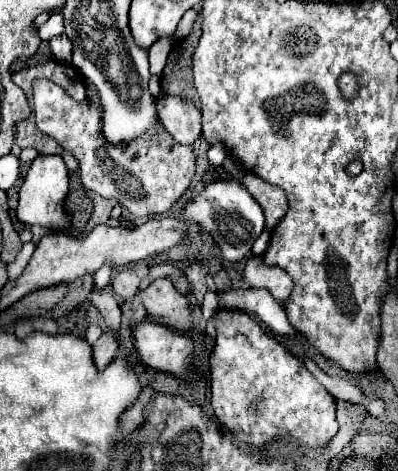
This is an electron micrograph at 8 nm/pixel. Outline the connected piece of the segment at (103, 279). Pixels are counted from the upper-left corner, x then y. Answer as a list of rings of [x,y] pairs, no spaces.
[[[103,264],[103,266],[95,272],[95,288],[105,288],[105,286],[109,284],[111,272],[113,272],[113,266],[111,266],[111,264]]]

